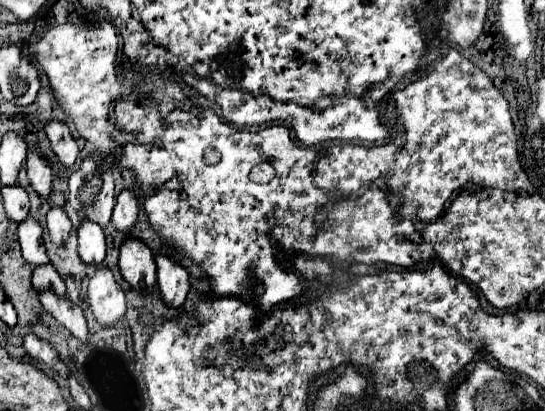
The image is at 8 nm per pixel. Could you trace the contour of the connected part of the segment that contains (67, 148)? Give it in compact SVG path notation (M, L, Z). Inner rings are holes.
M51 119L45 125L45 133L47 133L47 137L51 141L51 147L53 147L55 155L59 157L59 161L67 167L73 165L77 155L79 155L79 147L77 147L75 137L71 135L71 129L63 121Z

